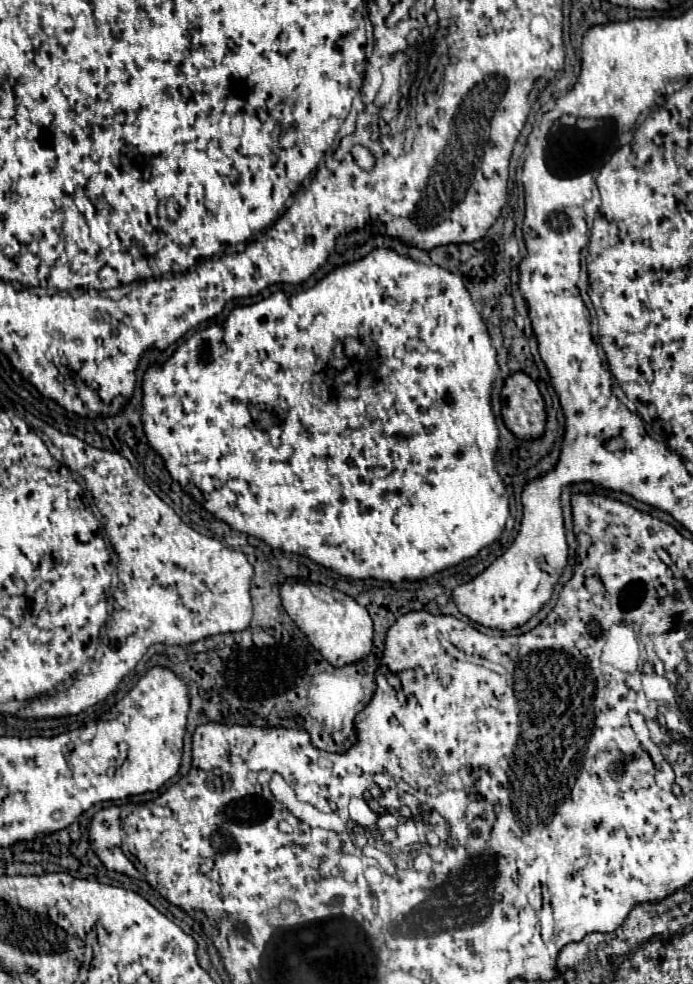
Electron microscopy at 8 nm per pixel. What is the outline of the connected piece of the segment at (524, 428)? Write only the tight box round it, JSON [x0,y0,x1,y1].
[501,373,547,439]

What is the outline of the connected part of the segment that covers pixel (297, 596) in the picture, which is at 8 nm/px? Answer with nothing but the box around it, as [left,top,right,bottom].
[281,579,373,667]

